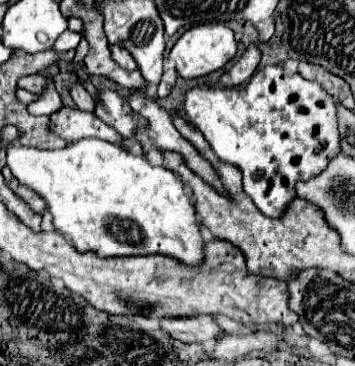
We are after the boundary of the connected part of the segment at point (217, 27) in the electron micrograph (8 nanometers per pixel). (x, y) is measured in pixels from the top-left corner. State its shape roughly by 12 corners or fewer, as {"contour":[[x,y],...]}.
{"contour":[[223,24],[189,28],[169,58],[183,78],[223,68],[237,54]]}

